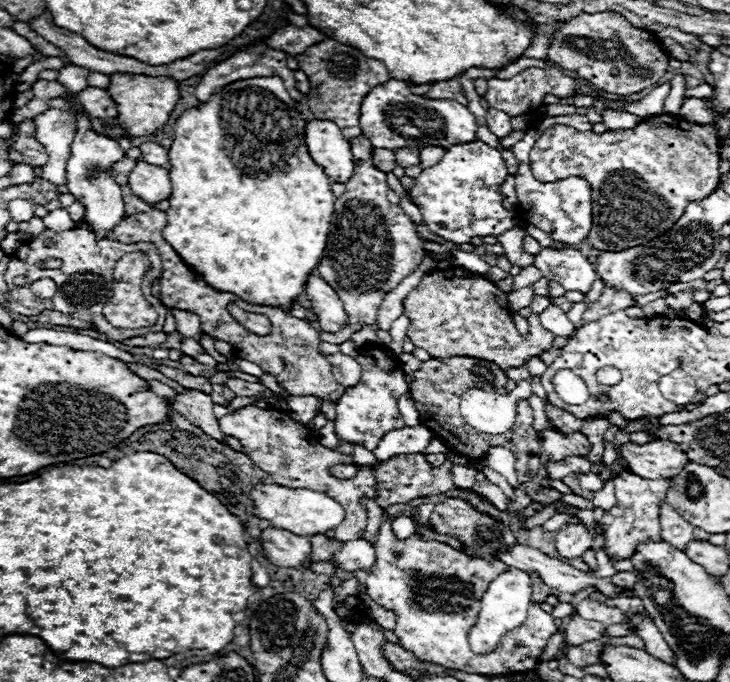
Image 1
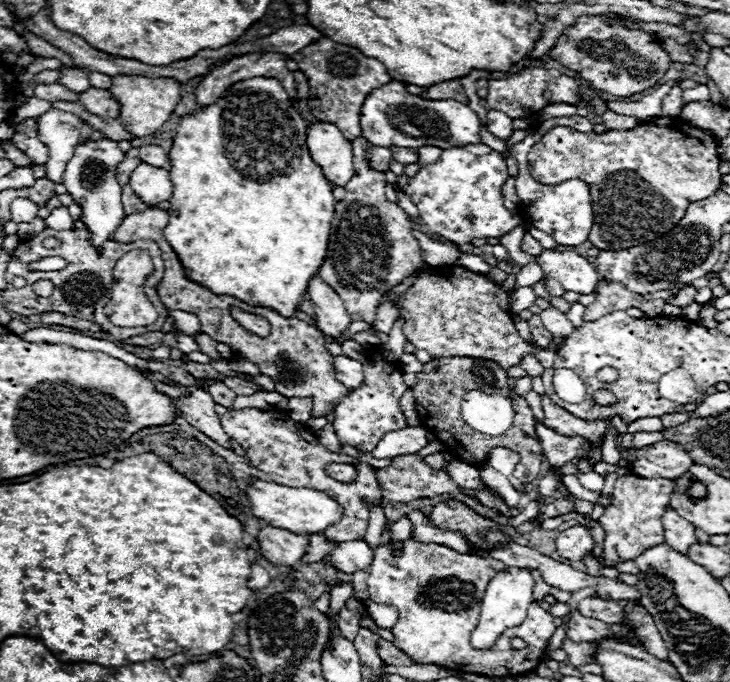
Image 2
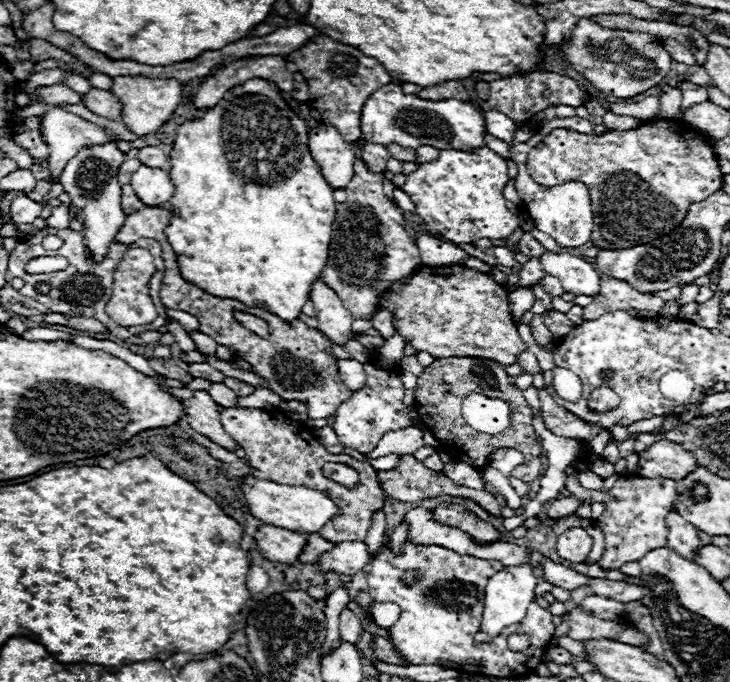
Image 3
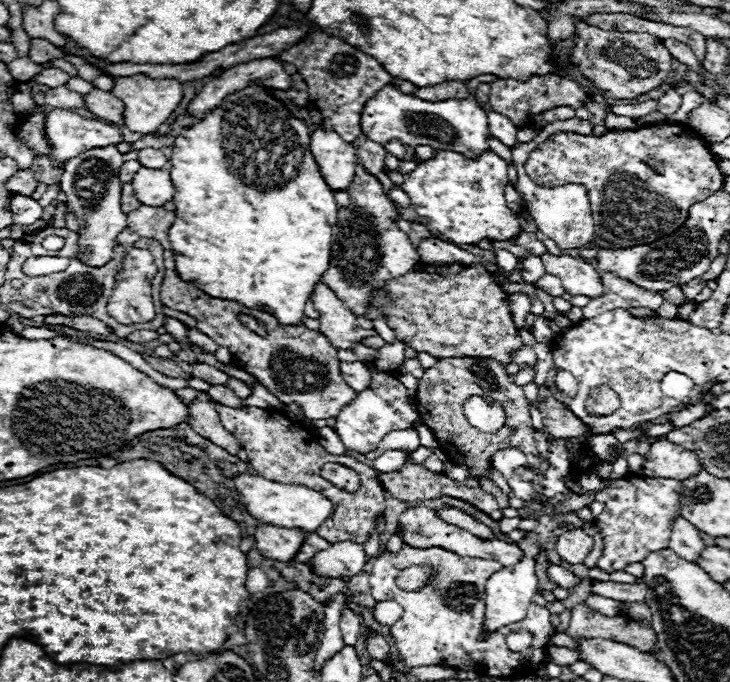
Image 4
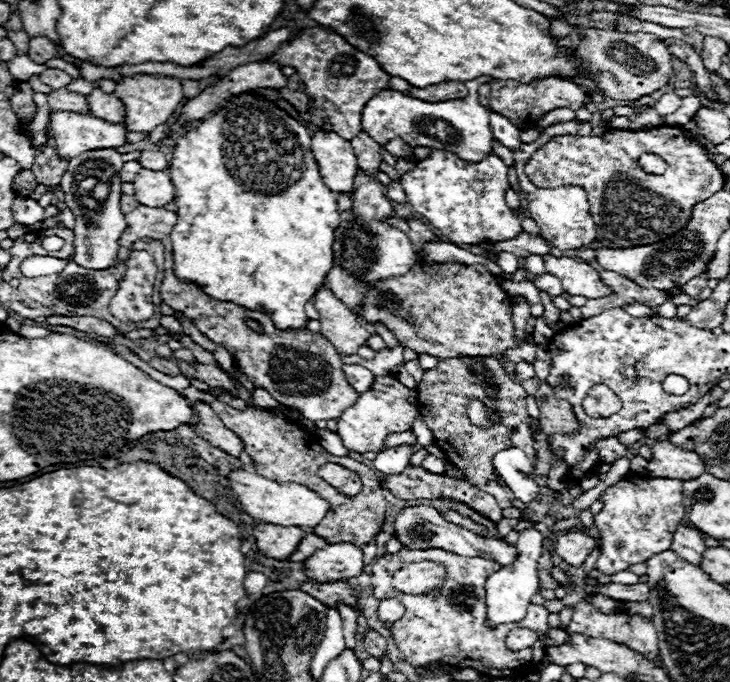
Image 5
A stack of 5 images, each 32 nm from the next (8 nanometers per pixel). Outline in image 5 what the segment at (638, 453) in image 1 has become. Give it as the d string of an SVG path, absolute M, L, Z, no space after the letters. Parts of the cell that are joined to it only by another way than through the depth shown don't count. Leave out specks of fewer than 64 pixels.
M656 442L652 446L652 460L648 462L646 474L652 478L676 478L690 480L706 472L704 460L692 452L674 446L672 442Z

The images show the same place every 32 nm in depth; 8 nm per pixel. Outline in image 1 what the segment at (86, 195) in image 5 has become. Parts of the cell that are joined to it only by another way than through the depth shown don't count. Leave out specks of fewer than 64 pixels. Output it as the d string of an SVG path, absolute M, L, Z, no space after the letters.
M78 114L76 120L78 120L78 134L72 144L72 156L68 158L68 164L66 164L66 186L68 186L70 194L78 202L84 204L84 208L86 208L84 222L92 228L96 240L104 240L116 228L116 224L124 218L122 190L110 174L112 164L116 164L116 160L124 158L124 150L118 146L116 140L98 136L92 130L88 118Z

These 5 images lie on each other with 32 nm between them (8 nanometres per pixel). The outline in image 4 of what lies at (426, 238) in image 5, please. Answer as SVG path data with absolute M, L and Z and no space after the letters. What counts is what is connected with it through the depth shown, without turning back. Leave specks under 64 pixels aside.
M412 222L410 226L412 226L412 232L410 232L408 236L410 236L412 244L418 246L422 238L432 238L432 232L428 232L428 228L426 228L424 224L420 224L420 222Z

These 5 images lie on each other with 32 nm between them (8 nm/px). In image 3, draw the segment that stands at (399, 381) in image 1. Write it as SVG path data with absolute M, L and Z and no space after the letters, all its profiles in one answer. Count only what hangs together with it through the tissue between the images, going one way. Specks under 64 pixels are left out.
M376 360L372 362L366 362L364 364L366 368L366 376L368 376L368 382L362 390L354 392L350 400L346 400L338 412L336 412L336 420L334 420L334 430L340 438L340 442L348 448L354 448L362 454L368 454L372 452L378 442L382 440L382 436L386 432L392 432L392 430L402 430L402 428L408 428L412 426L412 420L418 418L418 414L414 412L414 406L404 406L404 394L406 394L406 388L402 384L402 380L398 378L398 372L396 370L382 370L376 366Z

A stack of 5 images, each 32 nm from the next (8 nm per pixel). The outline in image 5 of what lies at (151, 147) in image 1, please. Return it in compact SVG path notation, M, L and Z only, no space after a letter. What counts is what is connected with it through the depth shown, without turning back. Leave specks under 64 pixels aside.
M144 150L140 156L140 166L148 170L166 170L168 160L166 160L166 154L160 150Z

